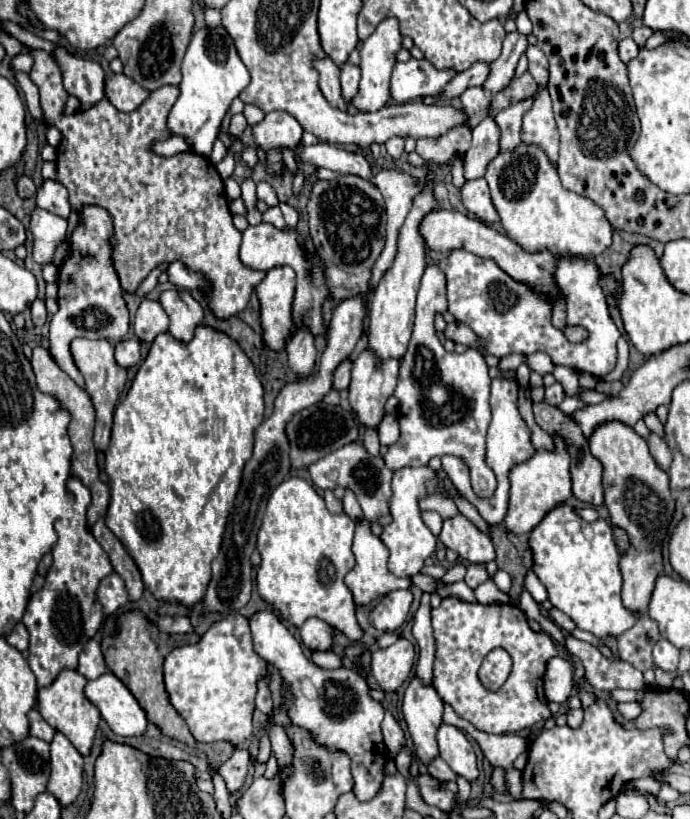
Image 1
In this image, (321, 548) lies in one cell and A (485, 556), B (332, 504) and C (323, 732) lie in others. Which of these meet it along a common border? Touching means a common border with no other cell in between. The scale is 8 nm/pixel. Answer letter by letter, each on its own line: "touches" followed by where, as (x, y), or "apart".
A: apart
B: touches (328, 509)
C: touches (279, 617)

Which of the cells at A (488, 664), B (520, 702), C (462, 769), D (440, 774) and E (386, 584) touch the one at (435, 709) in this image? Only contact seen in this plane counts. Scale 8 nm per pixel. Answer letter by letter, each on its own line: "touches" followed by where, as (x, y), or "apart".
A: apart
B: touches (437, 693)
C: touches (437, 740)
D: touches (431, 760)
E: apart

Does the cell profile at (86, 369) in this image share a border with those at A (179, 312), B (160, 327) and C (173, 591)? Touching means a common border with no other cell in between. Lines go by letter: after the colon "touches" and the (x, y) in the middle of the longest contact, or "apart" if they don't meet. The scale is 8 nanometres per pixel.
A: apart
B: apart
C: touches (111, 427)

